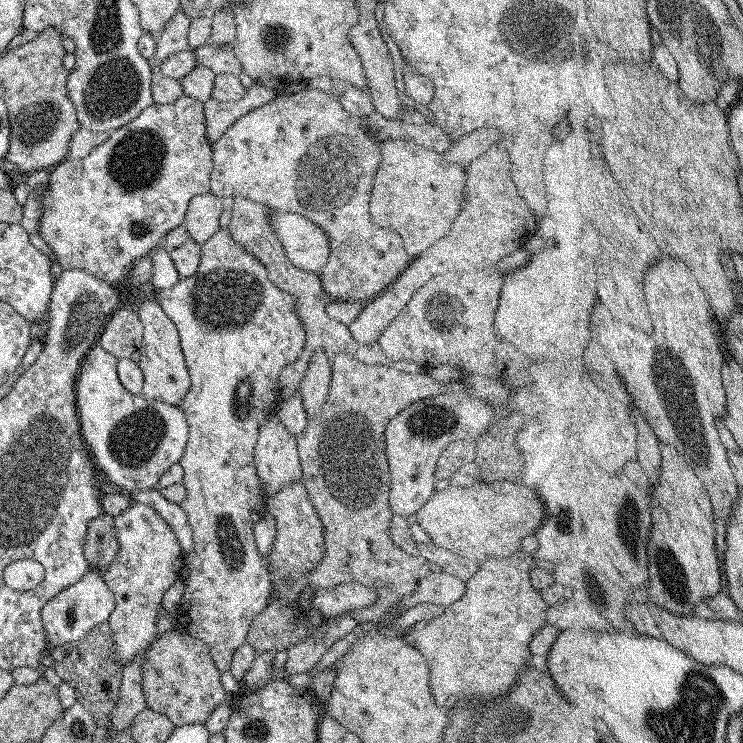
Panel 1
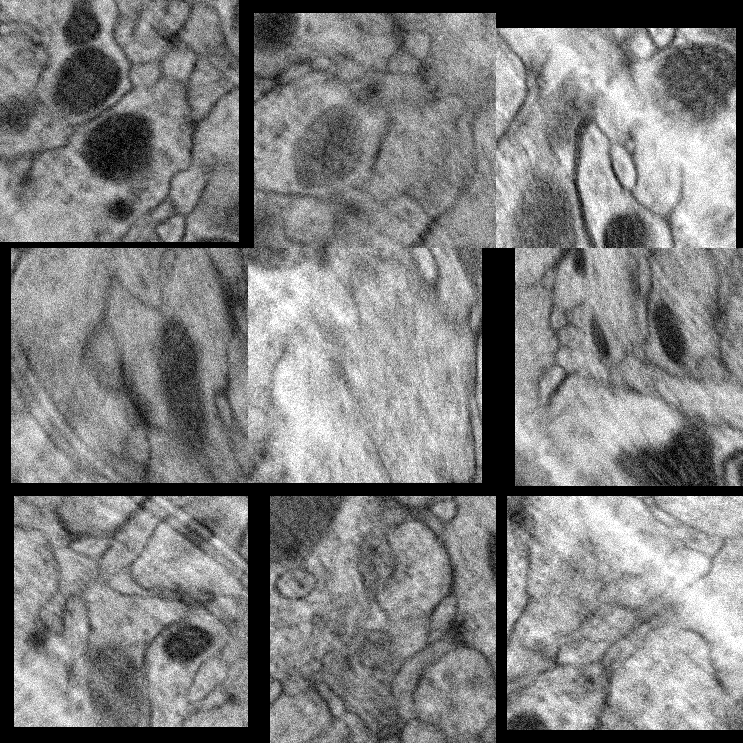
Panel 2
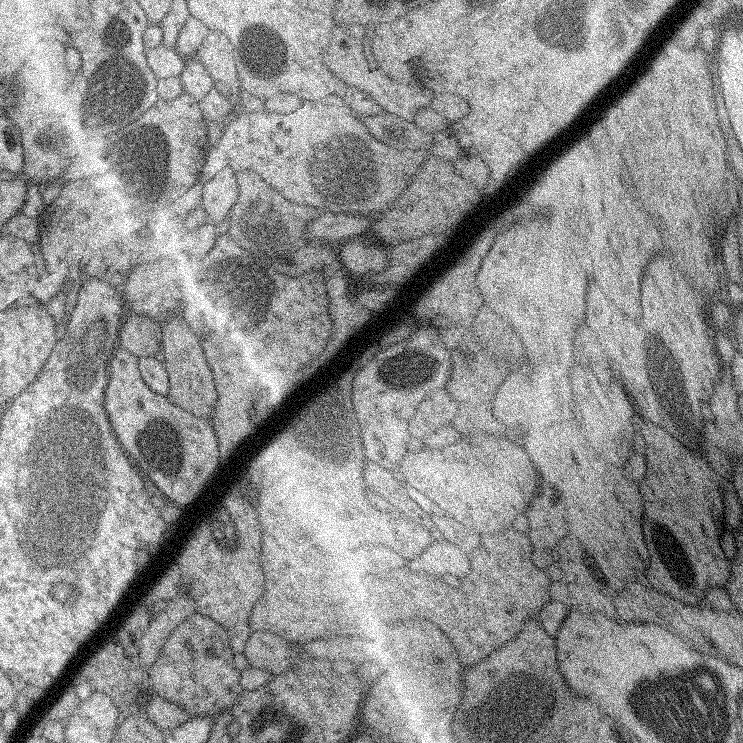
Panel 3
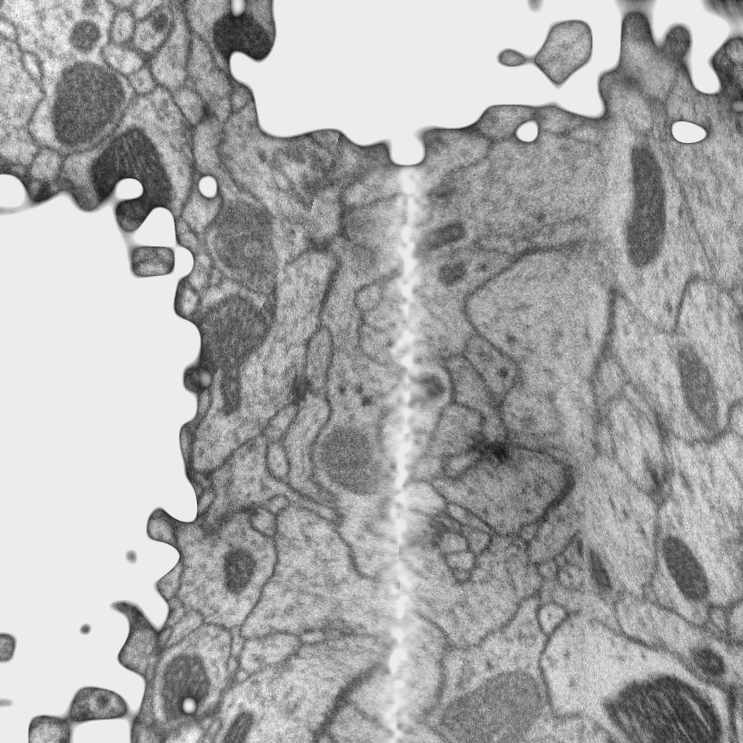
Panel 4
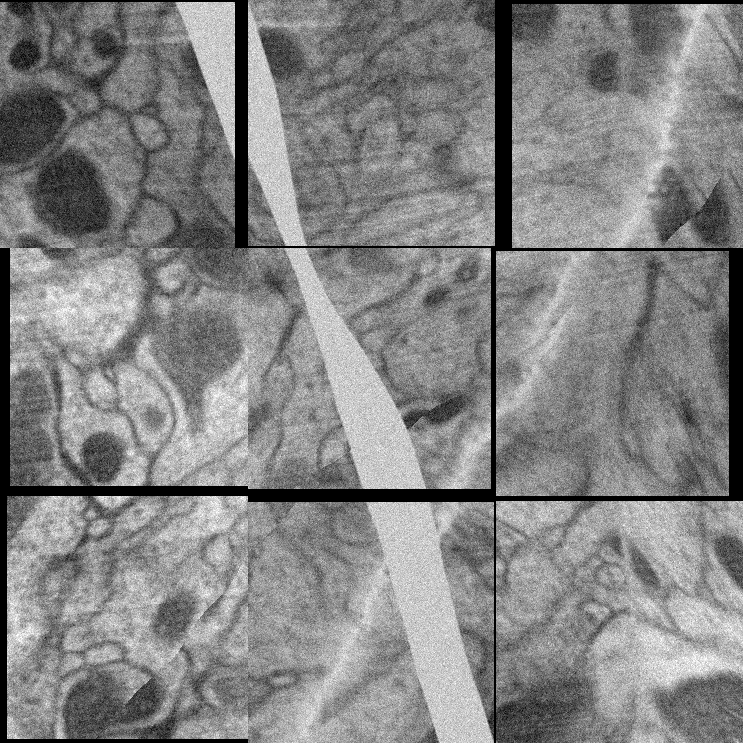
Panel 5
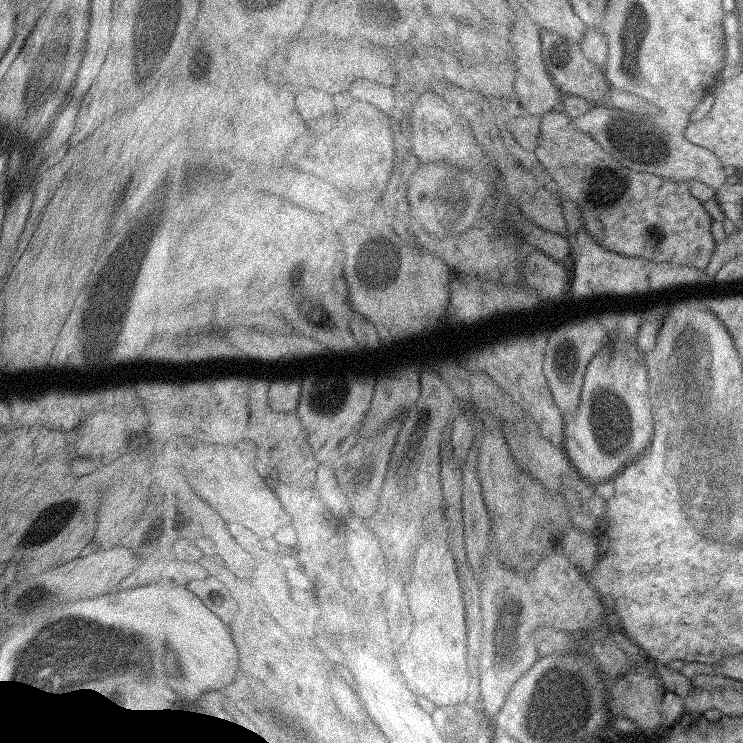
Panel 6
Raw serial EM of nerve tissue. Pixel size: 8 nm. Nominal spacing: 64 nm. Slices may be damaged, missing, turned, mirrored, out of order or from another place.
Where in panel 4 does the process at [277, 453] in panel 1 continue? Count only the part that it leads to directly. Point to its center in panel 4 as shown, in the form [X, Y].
[241, 483]

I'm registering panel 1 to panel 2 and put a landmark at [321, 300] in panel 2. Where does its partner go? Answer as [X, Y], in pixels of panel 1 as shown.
[586, 96]

